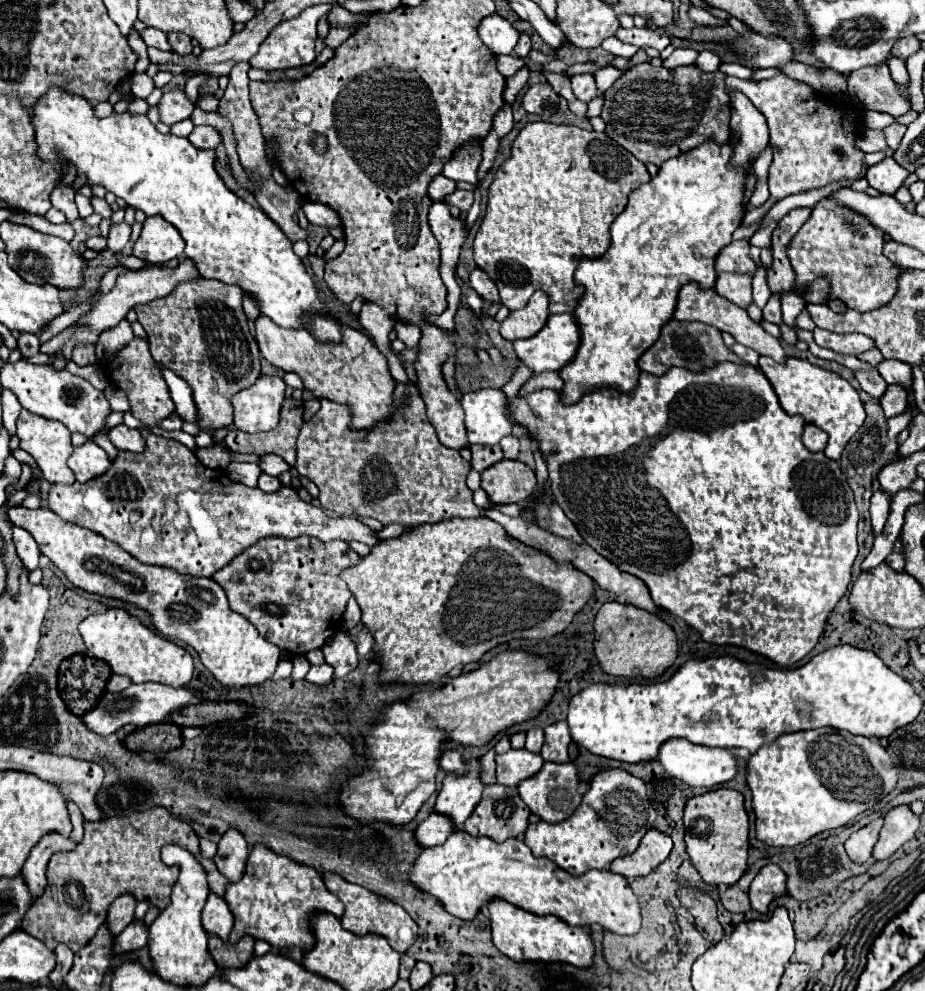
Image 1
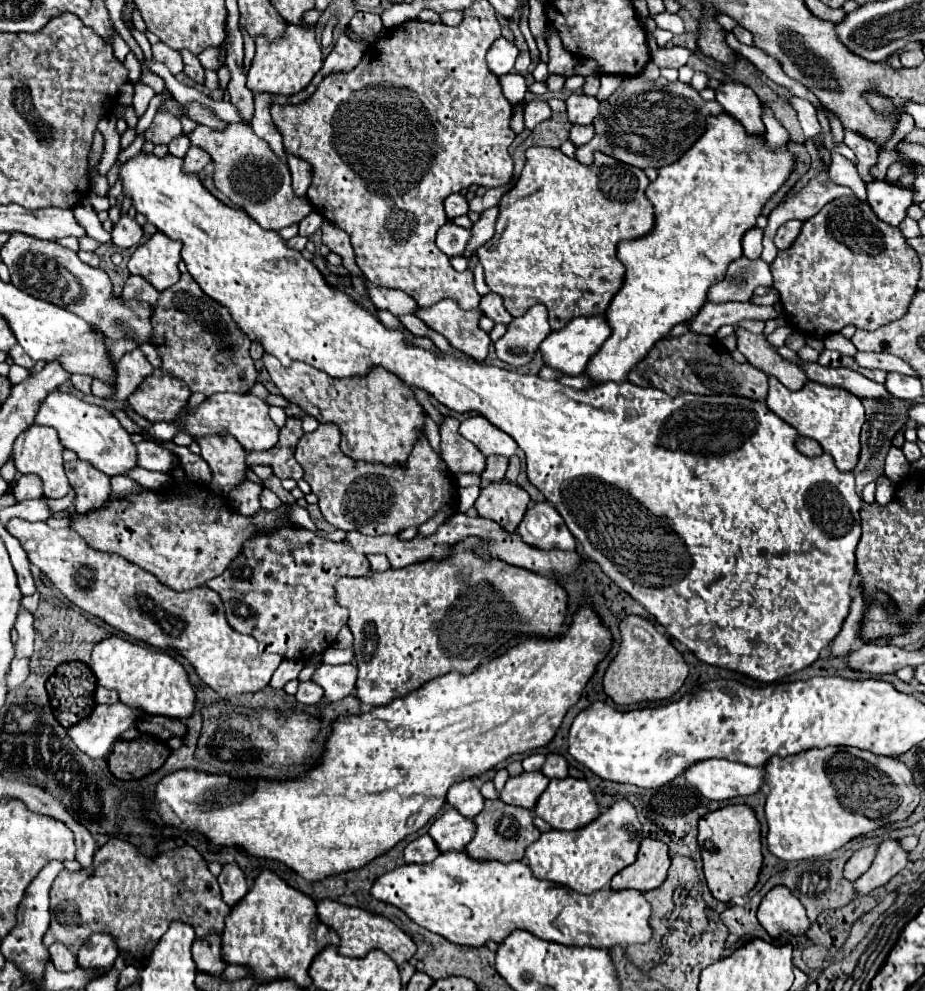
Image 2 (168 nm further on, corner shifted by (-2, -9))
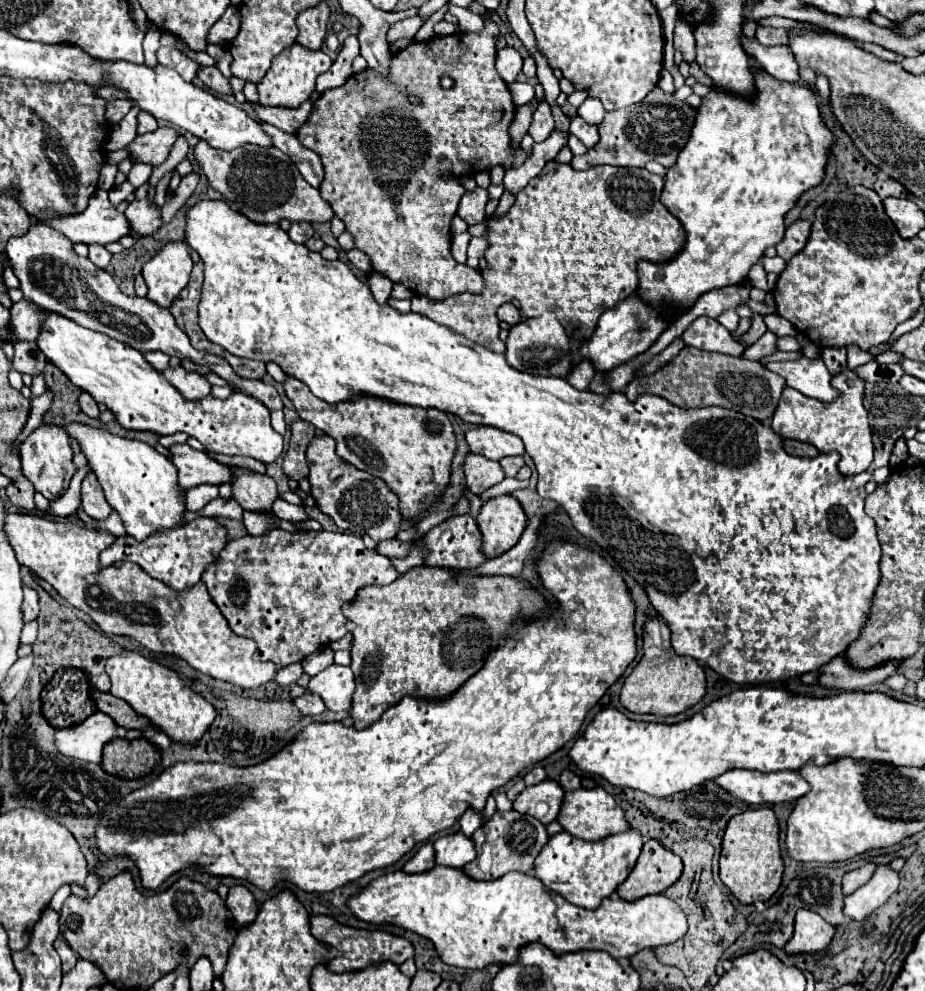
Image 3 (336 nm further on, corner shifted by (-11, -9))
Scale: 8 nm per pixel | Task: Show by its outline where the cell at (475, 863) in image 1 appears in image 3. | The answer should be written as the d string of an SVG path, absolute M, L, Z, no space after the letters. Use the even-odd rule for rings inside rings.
M437 865L427 873L405 873L391 871L369 883L365 891L349 901L349 907L355 917L369 923L393 923L403 929L415 931L427 939L431 939L441 955L441 959L449 965L463 969L483 969L489 963L515 963L517 949L527 943L543 943L557 955L567 951L583 951L583 949L603 949L611 957L629 959L647 947L659 947L677 941L687 931L687 919L679 905L665 897L663 893L645 895L637 901L623 899L603 899L601 905L593 911L584 909L567 901L558 893L547 889L537 877L529 877L525 873L511 871L493 881L477 881L467 877L463 869Z

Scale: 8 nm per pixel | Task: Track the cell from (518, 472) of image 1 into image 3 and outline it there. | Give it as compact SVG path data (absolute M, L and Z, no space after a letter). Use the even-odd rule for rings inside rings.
M501 495L483 505L477 523L483 533L483 553L487 557L497 557L519 541L527 527L527 513L519 499Z

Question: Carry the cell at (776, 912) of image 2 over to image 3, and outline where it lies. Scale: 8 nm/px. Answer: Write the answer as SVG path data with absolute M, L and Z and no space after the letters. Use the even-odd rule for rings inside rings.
M799 909L795 915L795 931L785 945L785 951L789 955L825 953L829 941L833 939L833 933L835 927L829 925L821 915L815 915L813 911L807 909Z

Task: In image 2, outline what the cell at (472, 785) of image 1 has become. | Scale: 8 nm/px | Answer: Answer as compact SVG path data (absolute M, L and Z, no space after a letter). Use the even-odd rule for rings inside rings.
M446 809L442 817L438 817L430 827L430 837L434 839L440 853L448 851L464 851L466 845L474 837L474 823L468 819L462 819L458 811Z

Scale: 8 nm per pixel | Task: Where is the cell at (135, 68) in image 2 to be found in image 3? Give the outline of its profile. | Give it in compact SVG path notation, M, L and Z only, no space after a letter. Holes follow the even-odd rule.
M133 103L131 111L125 115L125 119L117 127L111 129L111 133L105 141L107 151L117 151L117 149L129 145L137 137L137 115L139 115L139 111L141 109L137 107L137 103Z

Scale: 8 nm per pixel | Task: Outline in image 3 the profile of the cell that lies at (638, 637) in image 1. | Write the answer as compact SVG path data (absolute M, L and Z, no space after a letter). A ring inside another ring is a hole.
M659 621L645 623L643 629L643 657L633 667L631 675L621 687L621 705L631 713L651 713L651 715L675 715L695 705L705 695L705 673L701 665L691 657L681 657L673 651L669 643L669 627Z

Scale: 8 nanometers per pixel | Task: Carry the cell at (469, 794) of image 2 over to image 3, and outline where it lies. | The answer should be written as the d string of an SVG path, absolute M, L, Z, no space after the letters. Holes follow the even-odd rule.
M467 807L467 811L461 815L461 819L459 819L459 827L461 827L461 831L465 833L465 835L473 835L473 831L475 829L479 829L481 827L481 823L483 823L483 813L481 811L475 811L473 807Z

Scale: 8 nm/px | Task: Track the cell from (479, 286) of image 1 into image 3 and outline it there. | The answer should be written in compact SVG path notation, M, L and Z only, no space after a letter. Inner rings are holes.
M511 303L501 305L499 311L497 311L497 315L499 315L499 321L505 321L505 323L509 323L509 325L517 325L517 323L521 321L519 309L517 309L515 305L511 305Z

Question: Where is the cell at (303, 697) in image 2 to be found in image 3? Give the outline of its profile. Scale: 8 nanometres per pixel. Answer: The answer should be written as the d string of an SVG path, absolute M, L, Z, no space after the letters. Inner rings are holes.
M305 691L303 697L293 699L293 703L299 707L303 715L319 715L325 711L325 703L317 695L309 695L309 691Z

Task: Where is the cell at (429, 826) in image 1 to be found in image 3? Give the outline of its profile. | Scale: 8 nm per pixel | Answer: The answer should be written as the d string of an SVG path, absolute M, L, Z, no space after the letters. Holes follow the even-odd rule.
M425 843L403 865L403 871L407 871L407 873L423 873L423 871L429 871L431 867L435 867L435 849L433 849L433 843Z

